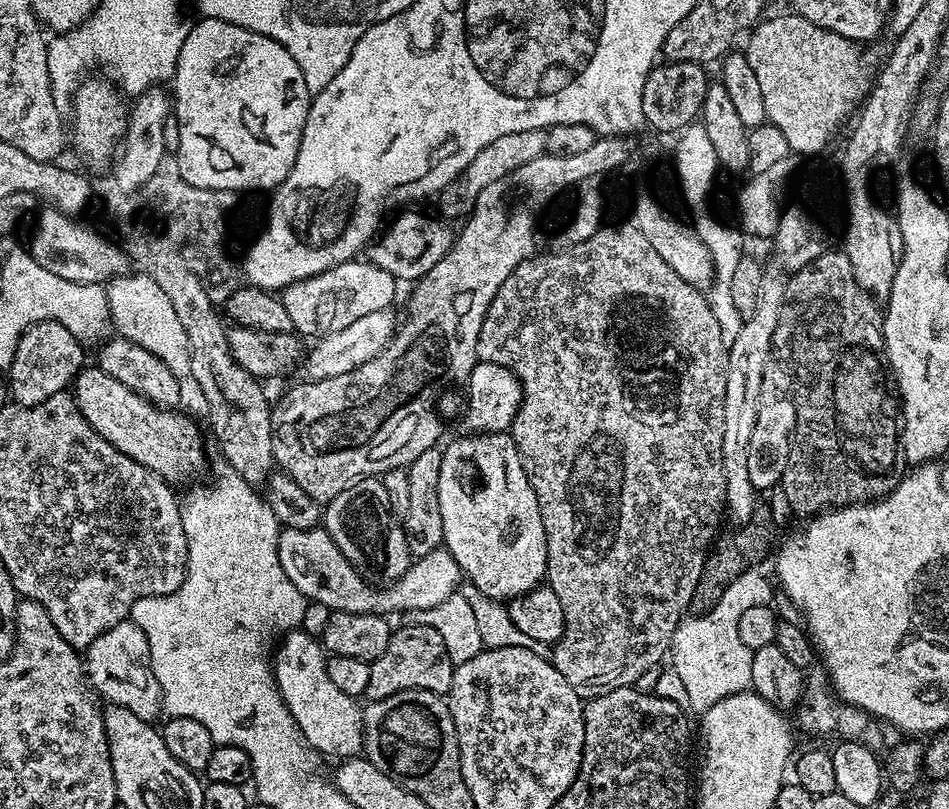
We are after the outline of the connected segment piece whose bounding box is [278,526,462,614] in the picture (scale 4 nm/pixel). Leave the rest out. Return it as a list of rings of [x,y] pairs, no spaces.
[[[323,527],[314,528],[284,528],[278,542],[278,562],[282,564],[285,574],[294,582],[294,586],[314,604],[326,606],[332,612],[349,612],[350,614],[389,614],[388,612],[403,612],[430,610],[438,606],[446,598],[450,598],[462,584],[462,573],[458,562],[441,546],[430,554],[413,559],[412,565],[402,578],[393,584],[377,586],[368,583],[350,566],[350,562],[334,546],[330,534]]]

